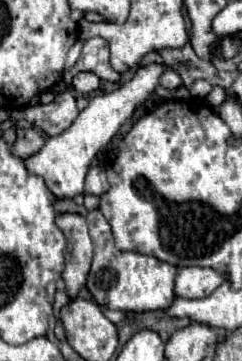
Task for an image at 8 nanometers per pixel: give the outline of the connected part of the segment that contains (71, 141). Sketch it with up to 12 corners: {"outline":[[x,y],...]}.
{"outline":[[139,67],[93,97],[67,131],[23,159],[55,199],[83,195],[95,155],[155,91]]}

